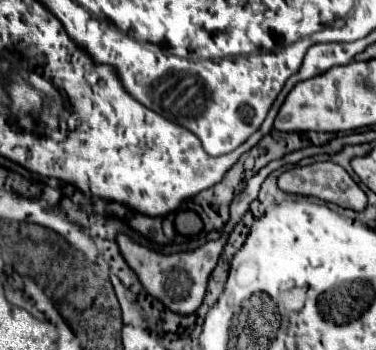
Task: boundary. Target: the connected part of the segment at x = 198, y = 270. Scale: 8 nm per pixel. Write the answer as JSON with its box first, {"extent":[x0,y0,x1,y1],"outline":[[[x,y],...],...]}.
{"extent":[116,234,218,314],"outline":[[[118,234],[116,242],[120,246],[122,256],[130,264],[130,268],[138,274],[138,278],[140,278],[142,286],[146,288],[146,292],[150,296],[158,298],[166,308],[170,308],[172,312],[178,312],[178,314],[192,314],[196,310],[196,306],[202,304],[202,298],[206,294],[206,280],[208,280],[212,268],[218,262],[218,258],[216,258],[216,240],[206,242],[204,246],[200,246],[196,250],[178,252],[178,254],[154,252],[146,246],[136,244],[126,234]]]}

